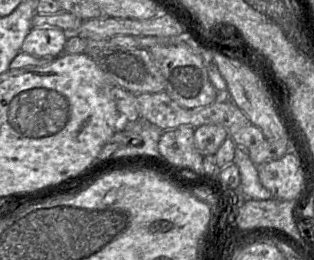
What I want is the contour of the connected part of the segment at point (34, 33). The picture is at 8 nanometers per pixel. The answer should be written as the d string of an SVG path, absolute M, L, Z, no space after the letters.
M32 28L26 36L21 52L33 57L58 57L64 53L68 33L61 29Z

